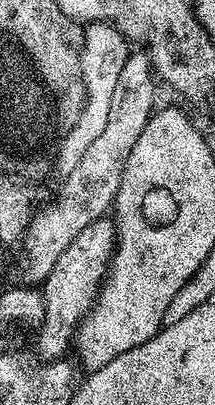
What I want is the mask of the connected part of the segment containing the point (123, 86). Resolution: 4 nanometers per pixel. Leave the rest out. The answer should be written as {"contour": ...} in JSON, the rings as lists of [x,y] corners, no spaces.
{"contour":[[[129,54],[126,65],[122,65],[122,73],[110,101],[106,125],[92,135],[93,139],[87,140],[86,151],[81,154],[78,163],[72,165],[72,171],[69,172],[71,178],[64,186],[59,206],[52,207],[52,210],[45,209],[43,215],[30,219],[22,236],[24,243],[18,269],[21,282],[28,285],[43,284],[63,250],[74,241],[78,233],[94,220],[105,218],[113,210],[126,157],[130,157],[130,149],[134,149],[142,129],[146,129],[157,106],[156,87],[158,80],[147,54]]]}

